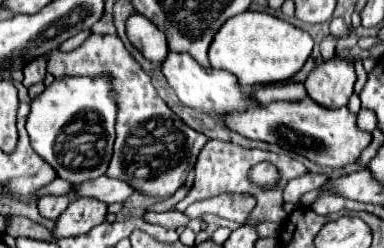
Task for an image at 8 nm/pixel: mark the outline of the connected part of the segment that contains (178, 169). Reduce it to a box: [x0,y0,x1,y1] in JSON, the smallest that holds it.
[46,34,208,198]

